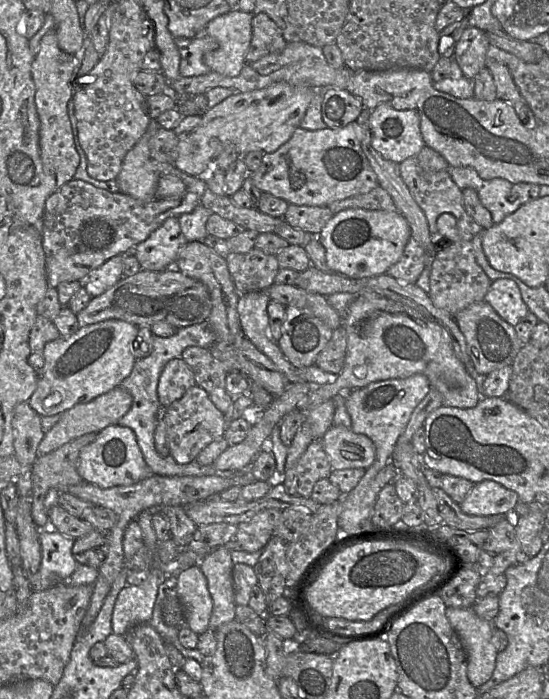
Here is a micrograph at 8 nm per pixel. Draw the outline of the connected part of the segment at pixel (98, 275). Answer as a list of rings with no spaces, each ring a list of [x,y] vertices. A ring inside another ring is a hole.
[[[123,255],[112,257],[86,277],[82,287],[91,298],[102,294],[123,277],[123,260]]]

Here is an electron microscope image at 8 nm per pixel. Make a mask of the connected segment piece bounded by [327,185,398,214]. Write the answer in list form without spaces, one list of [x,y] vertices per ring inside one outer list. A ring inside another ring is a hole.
[[[380,185],[365,194],[359,194],[344,200],[338,200],[327,206],[334,214],[345,209],[361,208],[366,210],[383,210],[397,212],[398,208],[389,193]]]

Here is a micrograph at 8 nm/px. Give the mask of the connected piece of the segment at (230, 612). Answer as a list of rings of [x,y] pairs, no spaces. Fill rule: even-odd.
[[[220,546],[211,551],[197,565],[205,575],[213,601],[209,629],[216,631],[235,619],[235,591],[233,583],[232,550]]]

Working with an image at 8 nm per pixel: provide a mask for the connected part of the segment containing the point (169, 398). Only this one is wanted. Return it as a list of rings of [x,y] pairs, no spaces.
[[[182,358],[170,360],[157,385],[157,396],[163,408],[180,399],[195,384],[192,370]]]

